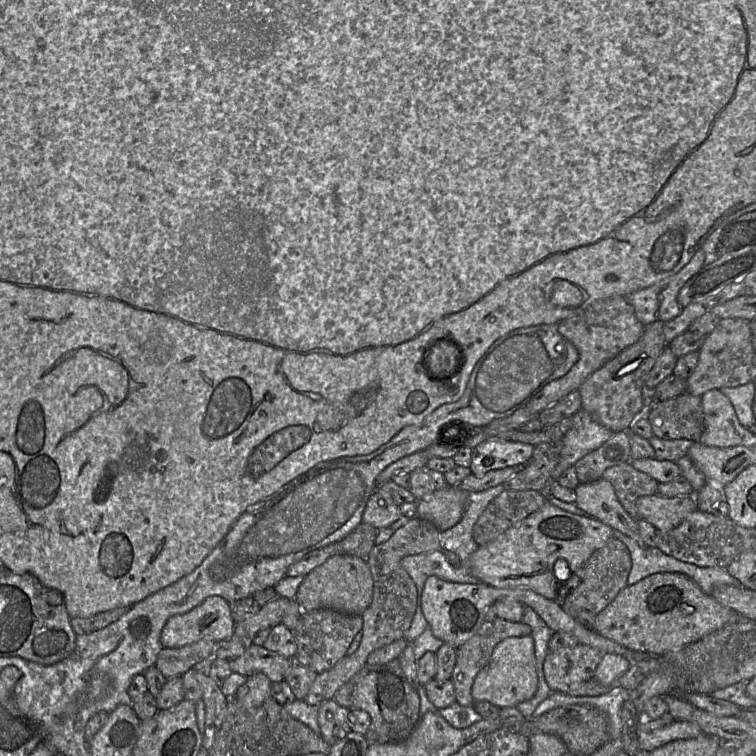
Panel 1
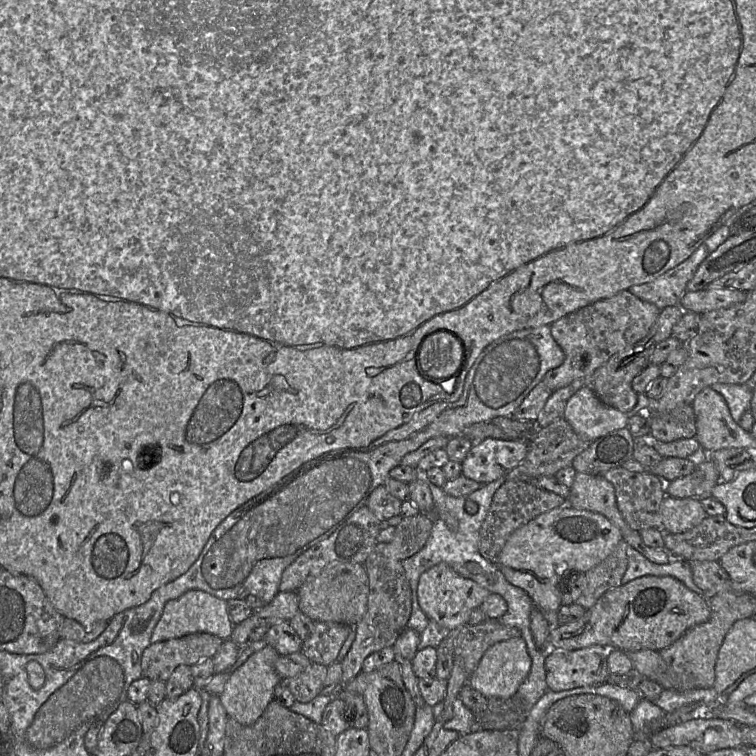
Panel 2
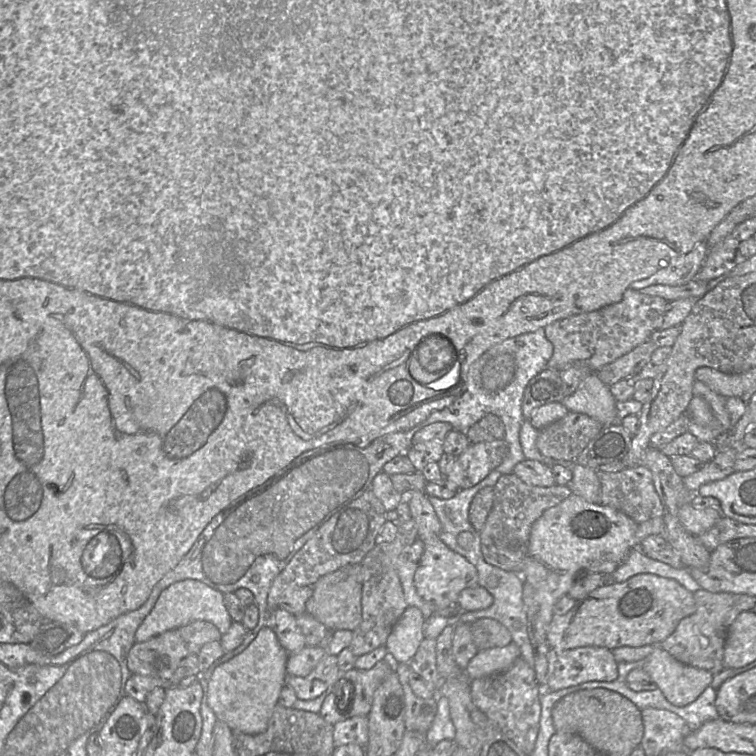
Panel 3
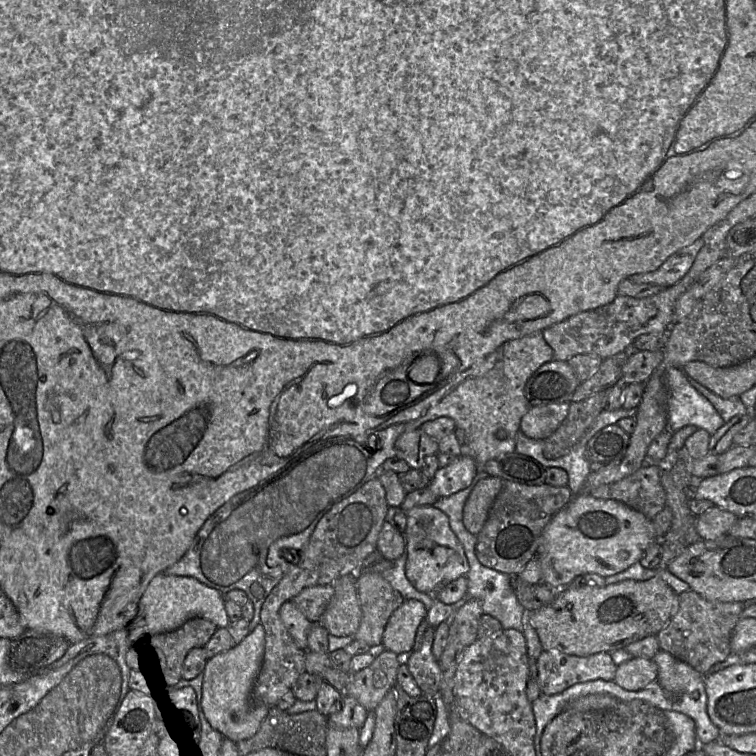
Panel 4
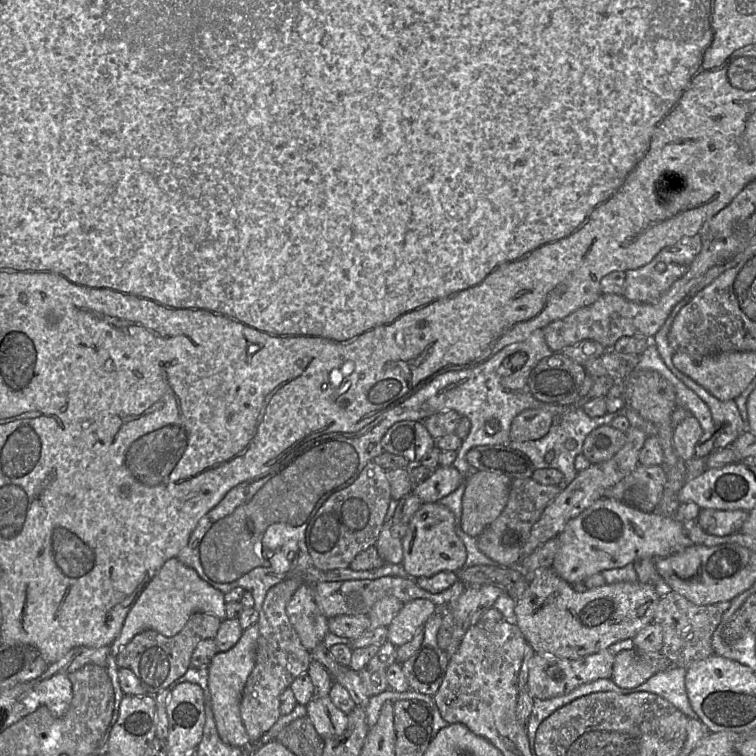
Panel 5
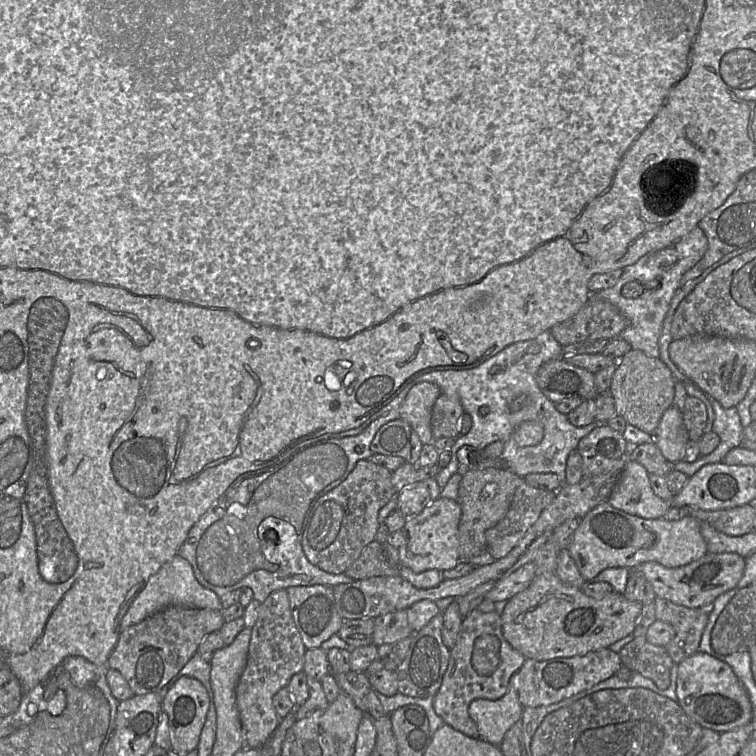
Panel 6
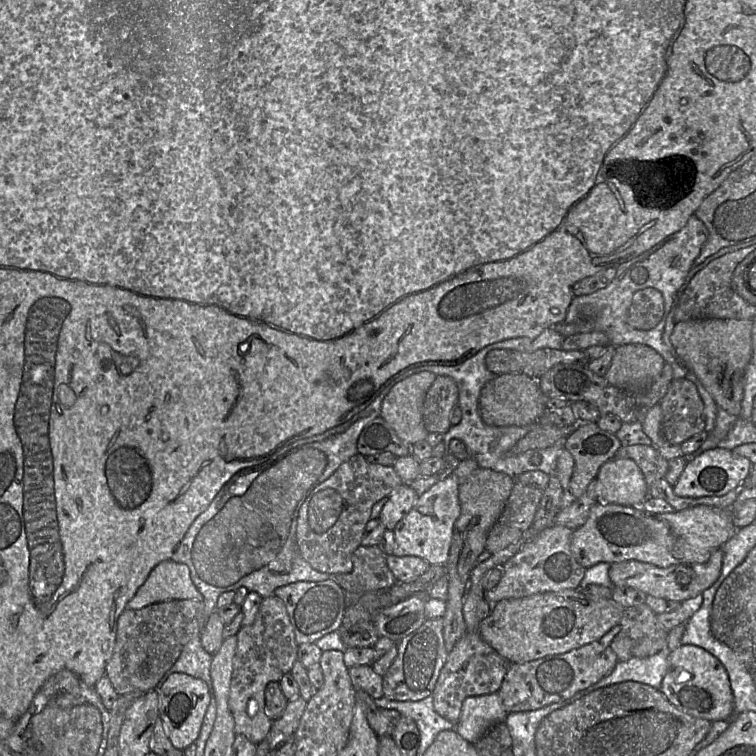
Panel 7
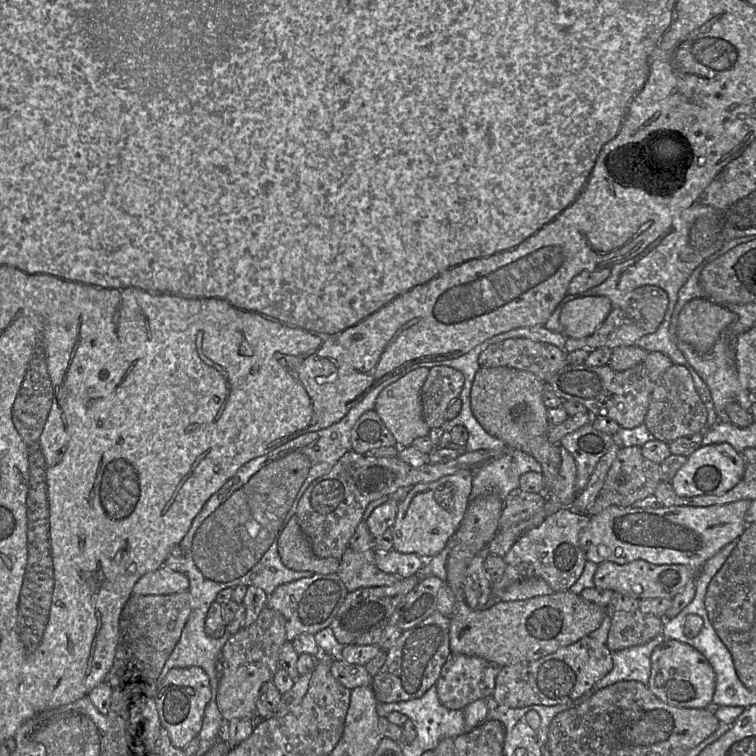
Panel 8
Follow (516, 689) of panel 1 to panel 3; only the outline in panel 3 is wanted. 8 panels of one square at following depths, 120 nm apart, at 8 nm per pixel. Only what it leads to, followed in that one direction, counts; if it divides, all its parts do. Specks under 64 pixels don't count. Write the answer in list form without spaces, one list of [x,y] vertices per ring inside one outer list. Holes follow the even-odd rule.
[[[513,642],[478,651],[468,663],[465,673],[471,680],[499,674],[508,670],[519,657],[521,650]]]

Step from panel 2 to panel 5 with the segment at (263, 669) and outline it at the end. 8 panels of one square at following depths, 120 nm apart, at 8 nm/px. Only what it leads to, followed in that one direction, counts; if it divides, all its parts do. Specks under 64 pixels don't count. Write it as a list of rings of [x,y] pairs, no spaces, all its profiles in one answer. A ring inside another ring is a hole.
[[[255,623],[243,630],[241,638],[230,650],[218,652],[208,666],[208,685],[213,715],[221,740],[233,747],[247,748],[250,739],[240,714],[240,703],[247,678],[255,665],[259,627]]]

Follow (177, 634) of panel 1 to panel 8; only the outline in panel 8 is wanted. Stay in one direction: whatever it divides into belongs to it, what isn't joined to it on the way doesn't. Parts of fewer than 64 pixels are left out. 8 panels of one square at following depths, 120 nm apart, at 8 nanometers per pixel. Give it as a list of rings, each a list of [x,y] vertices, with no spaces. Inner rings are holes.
[[[163,565],[161,568],[142,576],[133,588],[136,596],[170,595],[188,592],[189,579],[181,573]]]

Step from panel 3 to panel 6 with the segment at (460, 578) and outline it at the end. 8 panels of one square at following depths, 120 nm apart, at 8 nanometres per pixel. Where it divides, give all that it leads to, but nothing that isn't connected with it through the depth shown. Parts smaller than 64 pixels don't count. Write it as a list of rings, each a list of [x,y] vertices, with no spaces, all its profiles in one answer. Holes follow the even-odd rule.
[[[440,496],[420,513],[407,517],[403,527],[404,542],[398,548],[400,565],[420,573],[430,569],[445,571],[461,561],[459,555],[459,523],[462,508],[458,500]]]

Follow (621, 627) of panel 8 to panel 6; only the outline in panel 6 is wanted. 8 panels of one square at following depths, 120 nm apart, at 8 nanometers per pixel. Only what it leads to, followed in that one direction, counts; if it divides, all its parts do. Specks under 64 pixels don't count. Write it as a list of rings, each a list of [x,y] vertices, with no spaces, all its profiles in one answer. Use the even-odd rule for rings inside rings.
[[[643,605],[632,633],[632,640],[618,654],[622,667],[641,674],[652,680],[658,688],[665,690],[670,685],[674,662],[665,647],[647,641],[647,630],[656,620],[655,605]]]

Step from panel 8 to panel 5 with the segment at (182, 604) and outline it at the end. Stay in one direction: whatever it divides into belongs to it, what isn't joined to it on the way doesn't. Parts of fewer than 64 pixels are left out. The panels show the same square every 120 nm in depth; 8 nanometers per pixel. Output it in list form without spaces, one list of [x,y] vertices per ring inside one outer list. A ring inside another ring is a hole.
[[[201,612],[194,613],[184,628],[172,637],[166,637],[154,630],[145,630],[119,651],[116,664],[119,668],[131,670],[147,694],[157,694],[186,673],[191,667],[191,657],[197,645],[203,640],[214,639],[221,622],[218,617]]]

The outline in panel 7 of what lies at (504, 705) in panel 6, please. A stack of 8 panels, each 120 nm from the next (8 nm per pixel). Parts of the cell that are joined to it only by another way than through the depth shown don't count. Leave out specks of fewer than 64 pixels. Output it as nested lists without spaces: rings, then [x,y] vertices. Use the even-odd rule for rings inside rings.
[[[498,692],[468,697],[462,704],[455,730],[463,739],[475,744],[494,725],[505,722],[507,715]]]

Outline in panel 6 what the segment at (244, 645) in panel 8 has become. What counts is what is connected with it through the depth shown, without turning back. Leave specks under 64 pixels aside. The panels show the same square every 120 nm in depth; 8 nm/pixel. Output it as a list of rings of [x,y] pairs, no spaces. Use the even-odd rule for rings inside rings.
[[[287,589],[271,592],[261,603],[257,621],[251,629],[246,665],[236,688],[236,702],[243,728],[242,748],[260,749],[274,733],[281,718],[274,708],[273,697],[280,689],[287,688],[290,679],[295,674],[303,672],[306,650],[294,622]]]

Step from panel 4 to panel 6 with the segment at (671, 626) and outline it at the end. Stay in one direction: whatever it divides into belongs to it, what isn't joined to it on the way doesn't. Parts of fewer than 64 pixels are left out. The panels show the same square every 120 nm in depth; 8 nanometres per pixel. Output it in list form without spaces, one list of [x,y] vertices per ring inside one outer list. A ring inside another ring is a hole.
[[[656,597],[655,616],[675,630],[675,636],[665,646],[673,662],[678,665],[687,657],[699,651],[703,631],[708,622],[708,614],[700,608],[676,605],[669,600]]]

